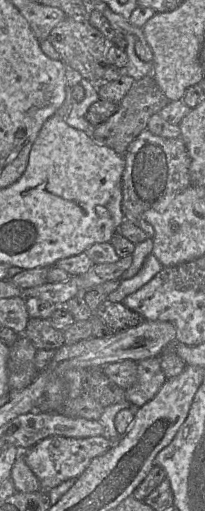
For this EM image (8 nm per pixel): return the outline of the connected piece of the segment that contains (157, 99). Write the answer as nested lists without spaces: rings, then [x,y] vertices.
[[[152,75],[144,76],[133,83],[118,104],[118,110],[108,120],[92,128],[90,134],[98,144],[113,149],[119,155],[124,155],[130,143],[147,129],[150,117],[161,111],[169,102],[154,77]]]

